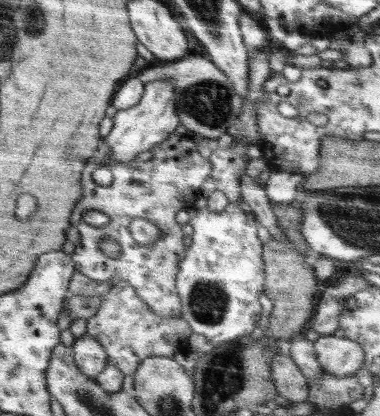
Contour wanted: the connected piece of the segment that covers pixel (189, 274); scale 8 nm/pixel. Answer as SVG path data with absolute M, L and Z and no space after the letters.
M237 204L216 213L201 209L192 213L192 243L179 262L175 287L181 304L181 317L193 333L208 340L208 350L249 336L261 315L259 295L264 293L265 265L262 243L253 214L247 214Z

